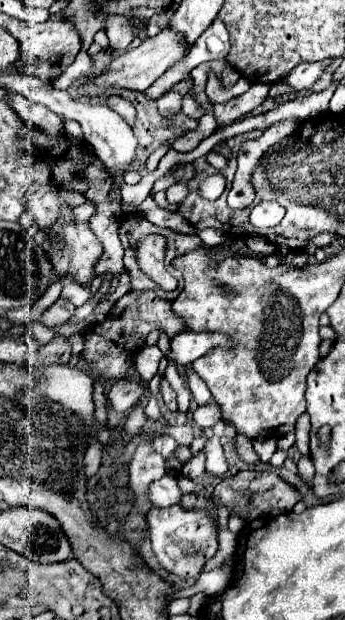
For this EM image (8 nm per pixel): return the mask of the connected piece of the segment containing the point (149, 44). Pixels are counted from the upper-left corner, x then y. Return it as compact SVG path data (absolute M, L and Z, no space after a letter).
M165 28L157 36L145 38L137 48L129 50L127 54L115 58L97 80L85 80L85 82L81 82L79 94L91 98L91 96L107 94L109 88L113 88L113 86L117 86L117 88L131 88L131 90L147 90L171 66L175 66L177 62L181 62L189 54L189 50L191 50L191 46L189 46L189 42L185 40L183 34L175 32L173 28Z

